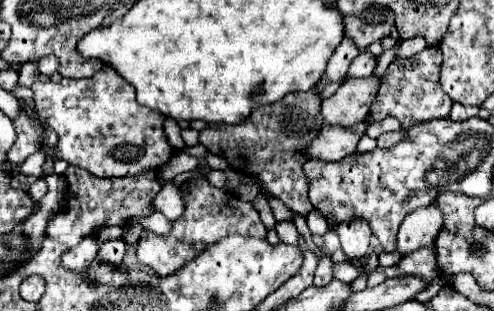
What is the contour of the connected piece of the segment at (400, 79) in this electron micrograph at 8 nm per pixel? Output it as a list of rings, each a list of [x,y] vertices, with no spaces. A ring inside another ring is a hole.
[[[438,46],[424,48],[420,54],[412,58],[394,60],[380,80],[376,100],[372,102],[372,108],[370,108],[372,120],[384,120],[388,116],[394,116],[400,120],[402,128],[408,130],[412,124],[420,124],[420,122],[428,122],[436,118],[448,118],[454,102],[440,88],[440,80],[438,80],[440,66],[442,66],[442,56]]]

